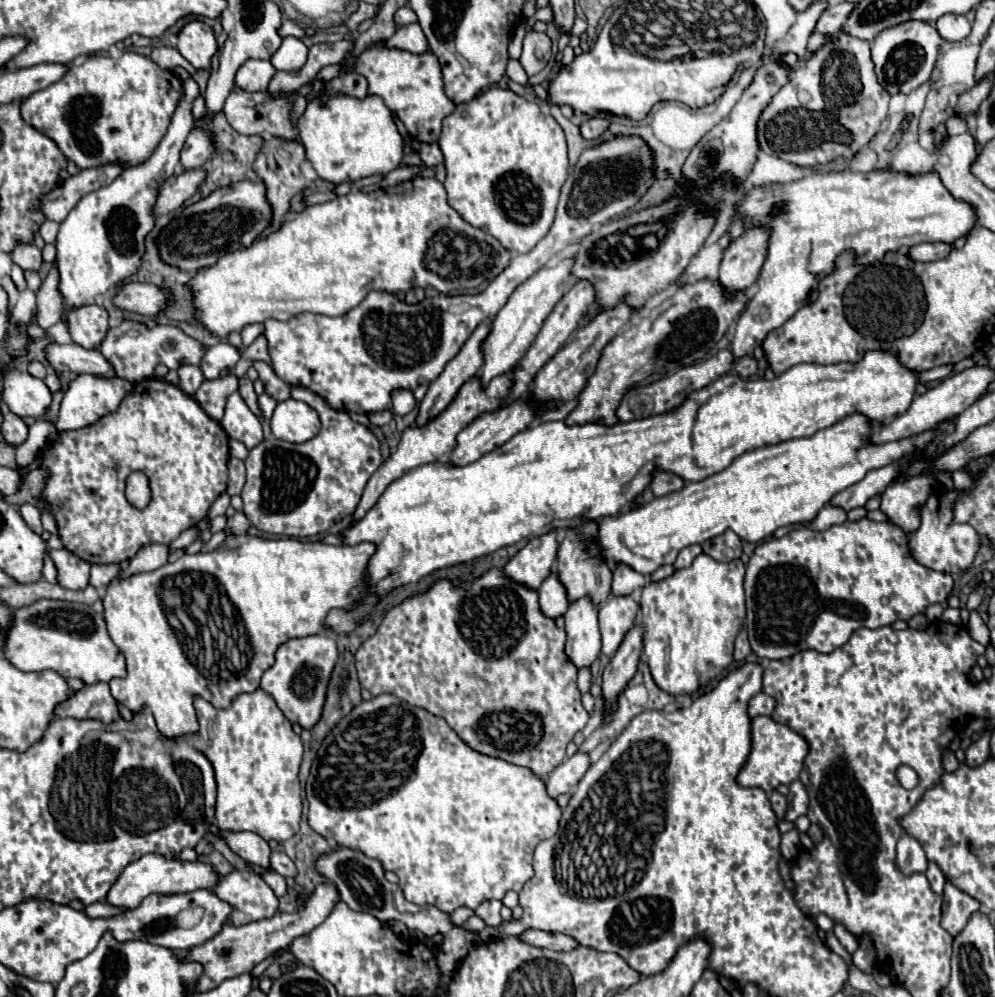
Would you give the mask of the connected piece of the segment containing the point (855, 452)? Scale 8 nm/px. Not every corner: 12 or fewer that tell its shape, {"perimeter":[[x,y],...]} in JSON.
{"perimeter":[[864,414],[742,454],[598,534],[650,576],[724,530],[762,542],[956,422],[872,446]]}

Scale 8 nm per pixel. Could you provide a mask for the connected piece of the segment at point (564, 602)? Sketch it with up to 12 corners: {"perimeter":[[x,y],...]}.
{"perimeter":[[554,570],[538,588],[540,608],[548,618],[570,606]]}

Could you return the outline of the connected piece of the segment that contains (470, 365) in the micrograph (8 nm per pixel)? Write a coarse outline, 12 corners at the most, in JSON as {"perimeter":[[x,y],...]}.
{"perimeter":[[484,320],[460,352],[428,384],[416,418],[424,426],[454,400],[458,388],[480,372]]}

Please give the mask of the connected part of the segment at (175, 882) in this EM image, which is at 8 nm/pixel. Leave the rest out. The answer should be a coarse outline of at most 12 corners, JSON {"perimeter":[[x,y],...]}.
{"perimeter":[[144,854],[130,862],[106,902],[136,908],[148,894],[208,888],[204,862]]}

